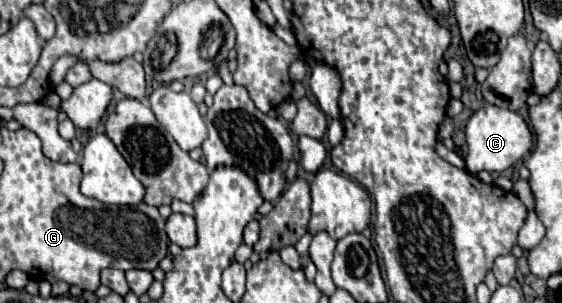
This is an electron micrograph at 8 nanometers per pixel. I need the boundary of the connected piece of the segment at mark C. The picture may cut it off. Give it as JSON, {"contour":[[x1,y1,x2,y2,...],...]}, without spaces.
{"contour":[[486,105,478,109,466,123,466,143,468,143,468,155,466,155,466,169,470,173,490,171,490,173,502,173,508,167,514,167,518,161,522,161,530,149,532,149,532,133,526,125,526,121,510,109]]}

